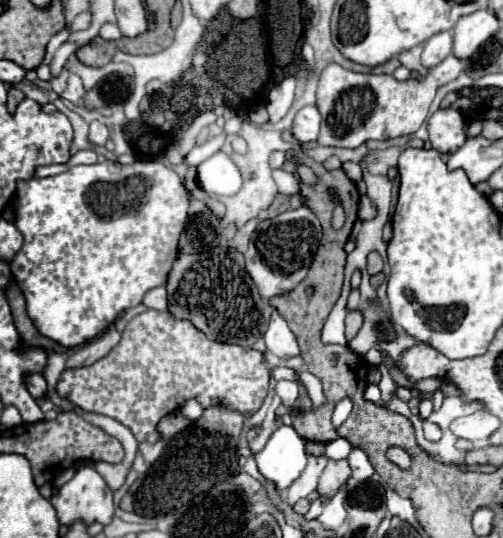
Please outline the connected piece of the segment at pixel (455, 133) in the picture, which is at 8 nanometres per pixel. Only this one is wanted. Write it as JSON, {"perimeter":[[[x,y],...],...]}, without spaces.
{"perimeter":[[[453,108],[437,110],[427,122],[431,146],[441,154],[453,154],[467,140],[463,126],[465,122],[461,112]]]}

